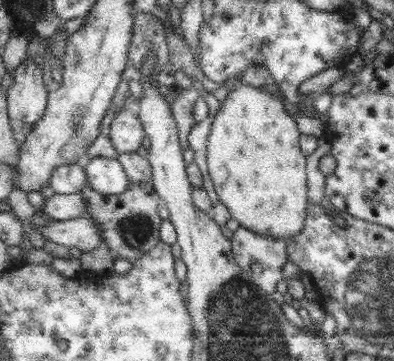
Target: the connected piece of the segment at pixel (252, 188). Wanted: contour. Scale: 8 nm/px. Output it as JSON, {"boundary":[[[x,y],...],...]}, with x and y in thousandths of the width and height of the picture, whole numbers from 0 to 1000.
{"boundary":[[[604,230],[584,244],[584,255],[569,269],[569,280],[558,285],[558,302],[548,307],[548,319],[536,327],[533,366],[523,380],[523,468],[541,512],[556,562],[581,587],[584,604],[602,612],[614,626],[660,654],[685,654],[685,659],[706,659],[723,665],[761,643],[777,598],[779,568],[779,524],[774,485],[774,432],[759,413],[761,363],[751,355],[751,335],[739,324],[744,313],[723,302],[723,294],[683,258],[657,252],[647,238],[619,230]]]}

